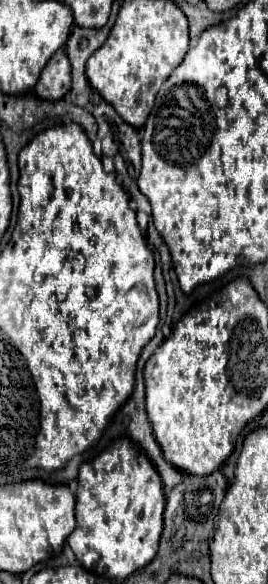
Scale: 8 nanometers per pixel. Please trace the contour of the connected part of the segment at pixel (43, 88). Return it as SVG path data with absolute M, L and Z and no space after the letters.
M58 49L44 67L44 73L38 81L38 97L40 99L62 99L70 89L70 61L64 49Z

